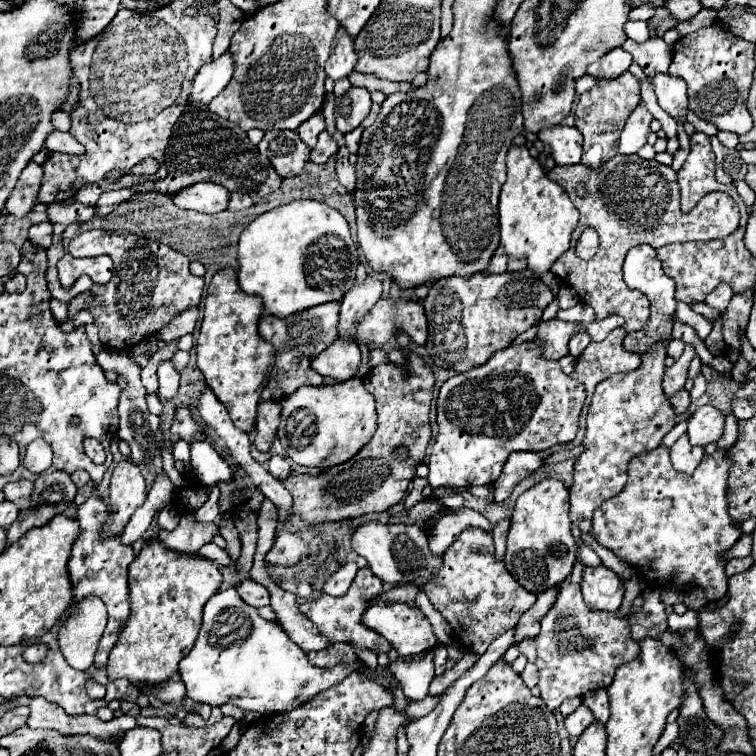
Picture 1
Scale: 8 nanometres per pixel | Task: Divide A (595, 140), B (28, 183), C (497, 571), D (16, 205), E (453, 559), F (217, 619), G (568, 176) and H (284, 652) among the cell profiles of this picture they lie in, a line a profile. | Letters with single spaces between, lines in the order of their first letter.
A
B D
C E
F H
G

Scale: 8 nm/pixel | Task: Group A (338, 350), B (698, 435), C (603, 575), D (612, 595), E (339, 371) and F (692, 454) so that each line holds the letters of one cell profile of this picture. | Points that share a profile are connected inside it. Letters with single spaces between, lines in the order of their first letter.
A E
B
C D
F

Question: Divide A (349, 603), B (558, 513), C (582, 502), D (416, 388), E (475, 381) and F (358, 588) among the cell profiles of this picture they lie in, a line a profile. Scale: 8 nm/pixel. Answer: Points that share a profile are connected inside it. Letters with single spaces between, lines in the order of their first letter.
A F
B
C
D
E

